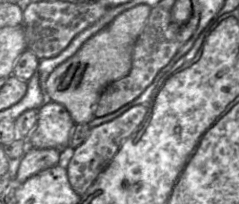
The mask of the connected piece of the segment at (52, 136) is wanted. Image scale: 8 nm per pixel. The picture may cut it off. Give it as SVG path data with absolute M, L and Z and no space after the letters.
M46 100L38 109L38 121L27 139L28 147L64 150L74 126L70 113L62 104Z

